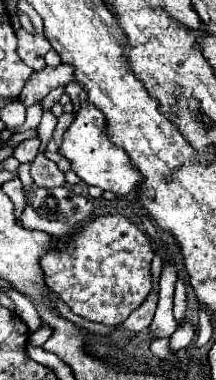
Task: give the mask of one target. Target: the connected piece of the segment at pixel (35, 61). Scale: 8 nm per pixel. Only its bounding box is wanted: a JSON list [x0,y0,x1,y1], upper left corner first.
[16,28,52,71]

